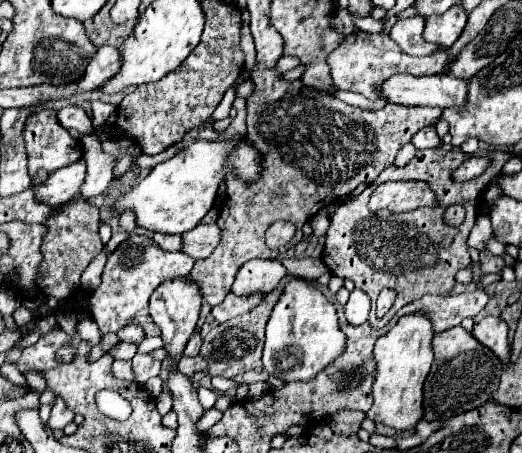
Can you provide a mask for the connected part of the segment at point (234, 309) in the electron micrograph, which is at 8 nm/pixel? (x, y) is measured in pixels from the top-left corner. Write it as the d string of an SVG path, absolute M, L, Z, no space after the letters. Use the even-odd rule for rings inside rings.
M229 292L227 298L223 300L223 304L219 304L219 306L215 306L211 310L213 318L217 322L227 322L227 320L231 320L231 318L235 318L239 314L245 314L251 308L255 308L255 304L263 302L263 296L265 294L261 294L261 292L255 292L251 296L235 296L233 292Z

